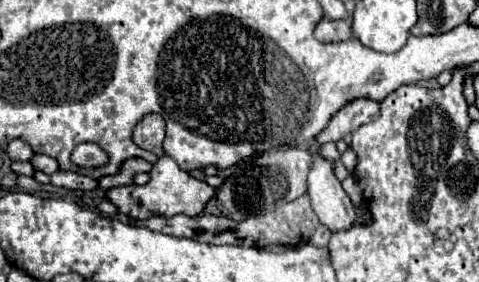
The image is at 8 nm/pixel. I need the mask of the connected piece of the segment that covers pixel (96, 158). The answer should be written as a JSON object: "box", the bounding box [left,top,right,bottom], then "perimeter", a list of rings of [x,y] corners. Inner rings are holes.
{"box":[72,144,108,168],"perimeter":[[[78,144],[72,152],[72,162],[84,168],[100,168],[108,162],[108,154],[98,144]]]}

